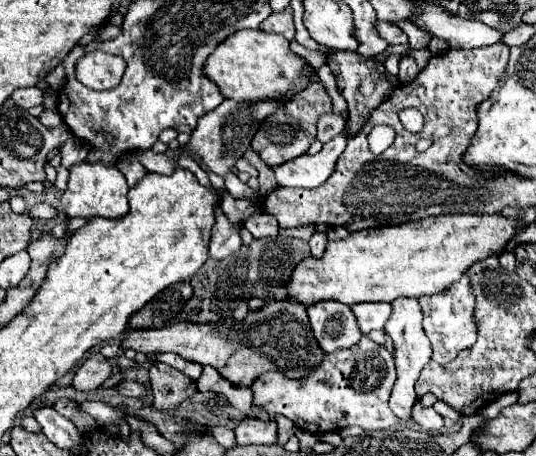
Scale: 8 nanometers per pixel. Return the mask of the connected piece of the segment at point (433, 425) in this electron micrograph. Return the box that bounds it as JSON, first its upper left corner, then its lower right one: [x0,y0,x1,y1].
[413,402,443,432]

